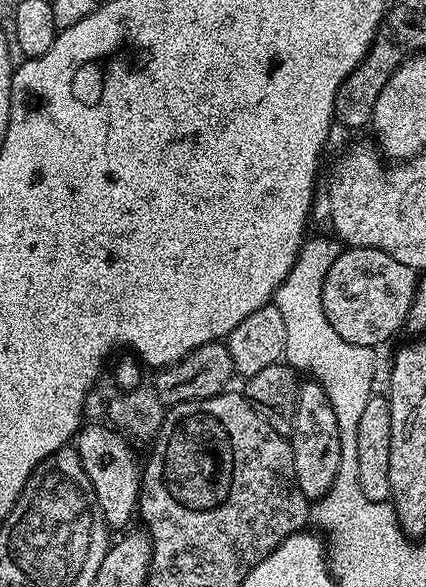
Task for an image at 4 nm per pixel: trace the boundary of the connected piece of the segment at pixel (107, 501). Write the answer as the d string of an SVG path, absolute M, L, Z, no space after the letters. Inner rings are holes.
M97 424L85 425L74 442L74 449L80 453L82 468L86 468L86 476L90 476L92 481L104 522L110 528L127 527L127 522L138 510L142 462L136 459L131 445L133 443L120 431Z

